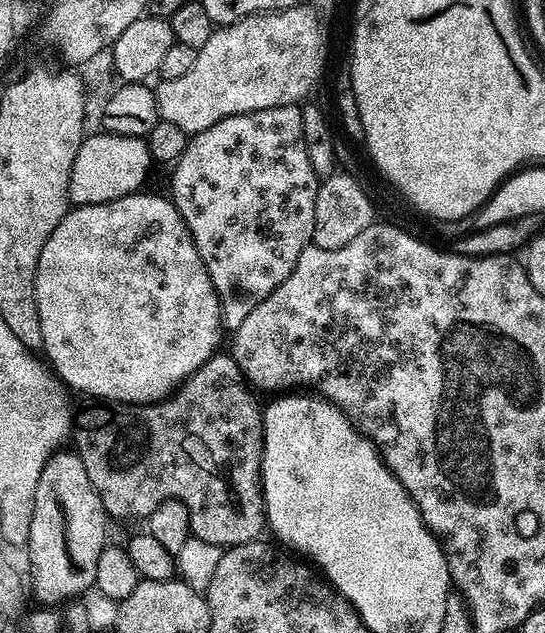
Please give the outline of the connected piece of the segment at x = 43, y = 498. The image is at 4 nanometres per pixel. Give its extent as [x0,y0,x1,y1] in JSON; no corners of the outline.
[28,447,108,606]

